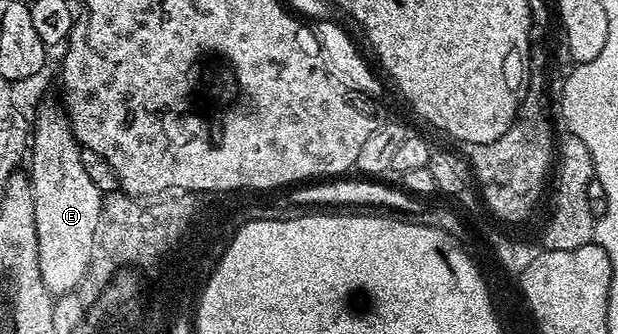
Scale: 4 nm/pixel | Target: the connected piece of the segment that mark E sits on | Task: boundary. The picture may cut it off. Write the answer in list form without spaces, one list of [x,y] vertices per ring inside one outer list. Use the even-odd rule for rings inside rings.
[[[44,103],[34,122],[32,118],[28,177],[30,187],[34,190],[40,276],[44,280],[44,288],[52,296],[68,294],[81,287],[84,270],[91,259],[90,236],[95,235],[100,220],[104,193],[85,172],[80,162],[81,150],[70,126],[70,115],[65,105]]]

